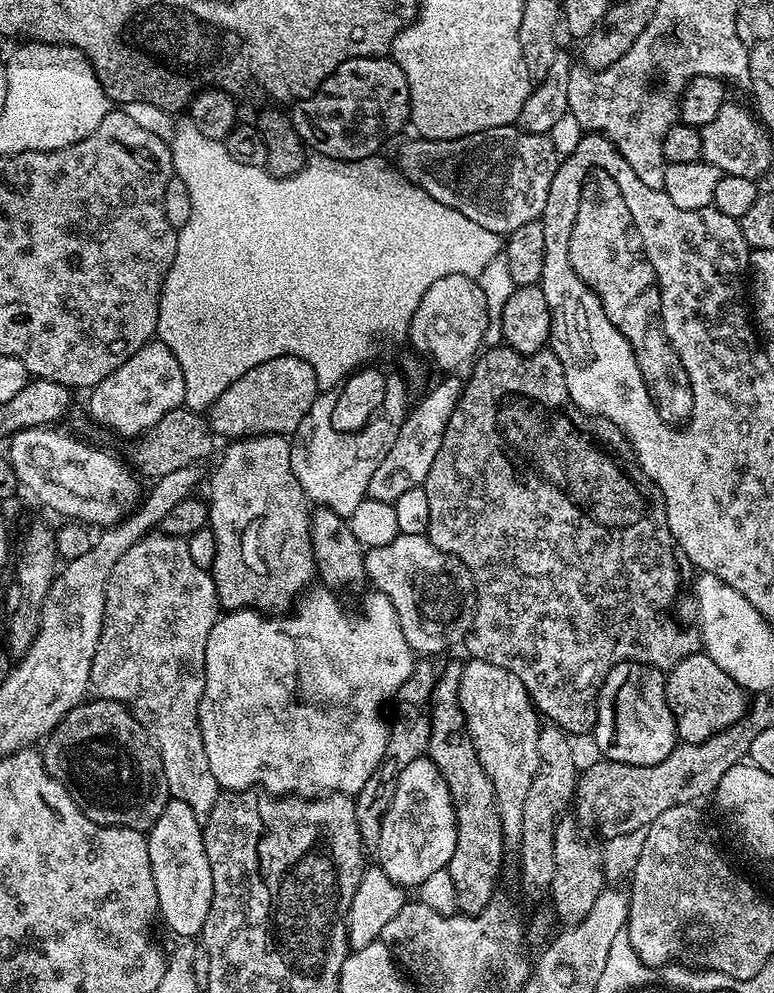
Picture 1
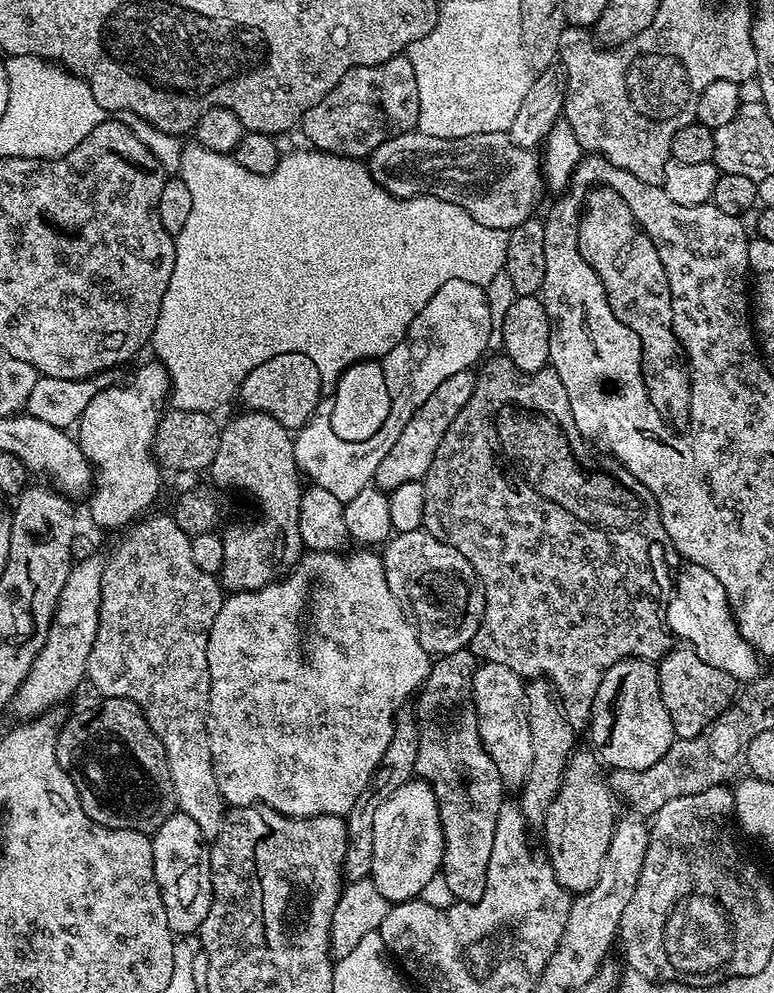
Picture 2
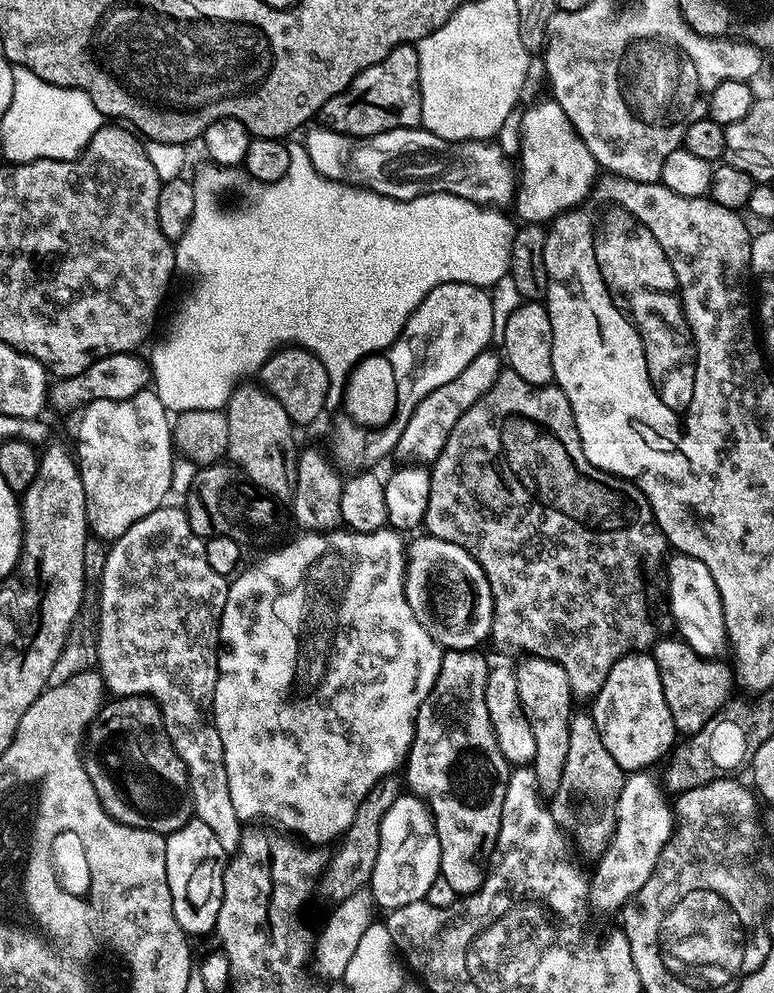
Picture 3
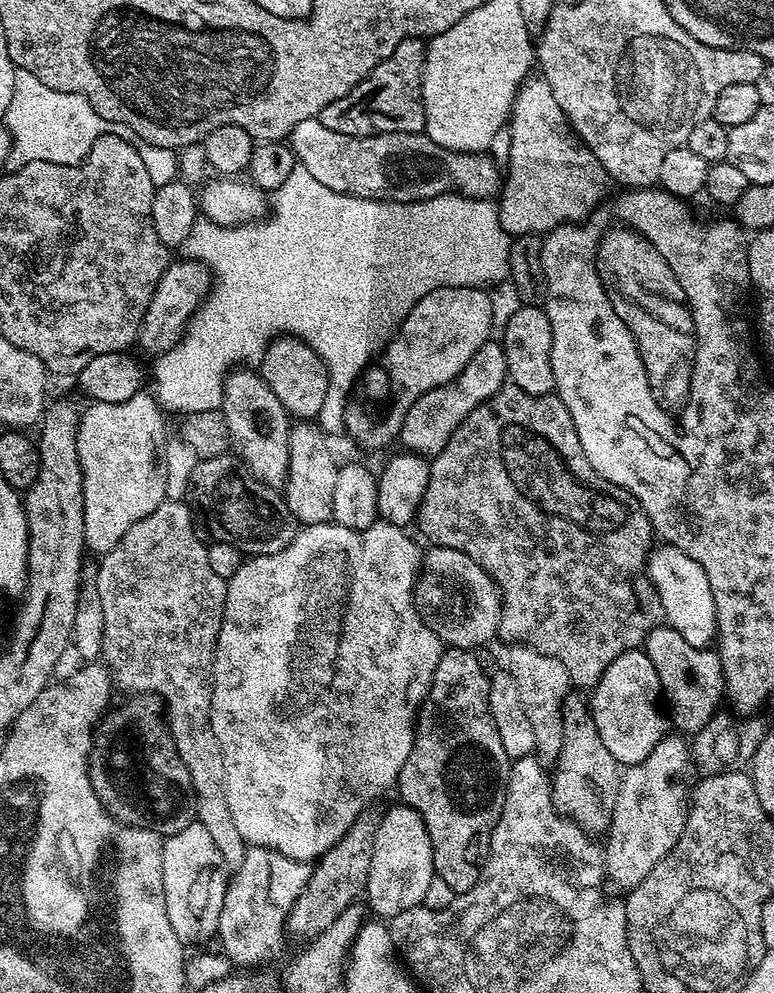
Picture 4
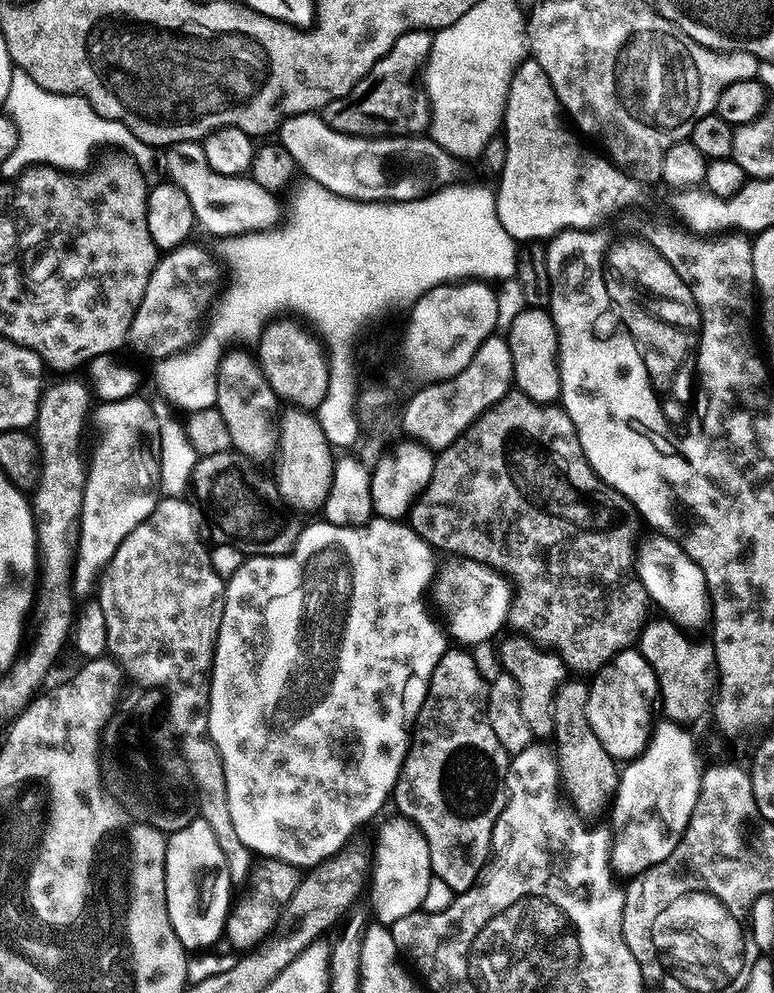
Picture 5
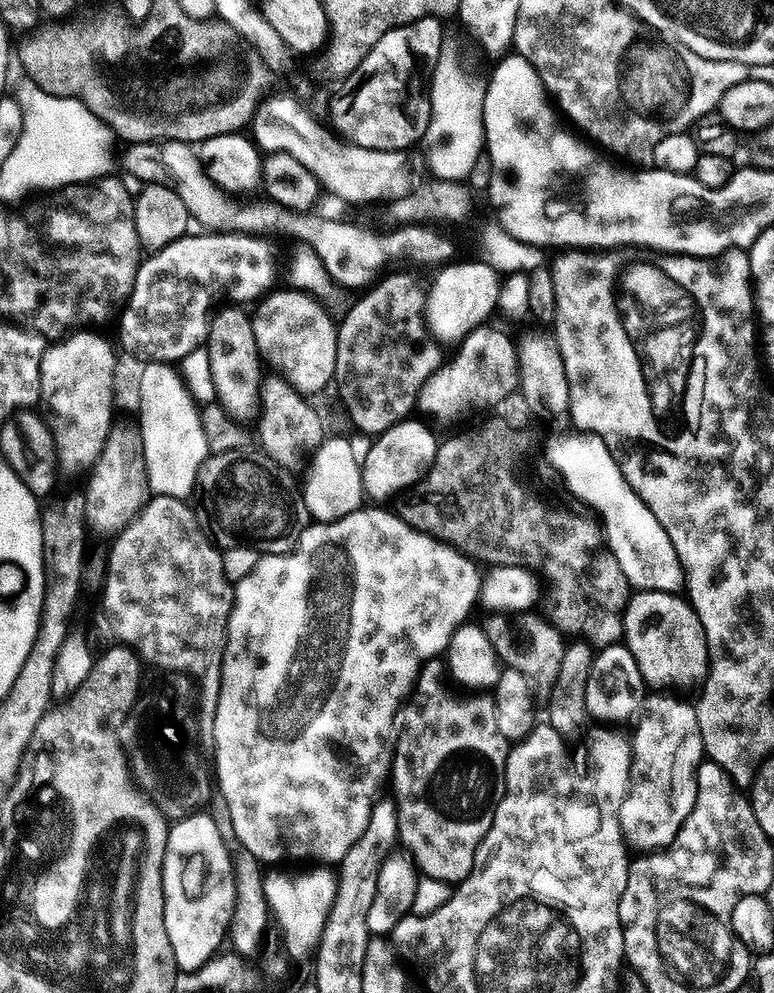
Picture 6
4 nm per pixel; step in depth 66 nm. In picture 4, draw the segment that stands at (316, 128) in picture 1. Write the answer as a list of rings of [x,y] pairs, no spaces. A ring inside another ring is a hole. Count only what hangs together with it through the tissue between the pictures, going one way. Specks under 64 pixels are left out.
[[[423,39],[403,40],[394,50],[394,54],[390,54],[390,58],[374,66],[371,74],[362,82],[358,82],[358,86],[354,86],[350,94],[330,102],[330,106],[323,108],[319,115],[320,122],[345,138],[363,136],[365,133],[370,136],[381,136],[383,132],[404,129],[416,134],[423,133],[424,89],[422,81],[425,51],[426,44]]]

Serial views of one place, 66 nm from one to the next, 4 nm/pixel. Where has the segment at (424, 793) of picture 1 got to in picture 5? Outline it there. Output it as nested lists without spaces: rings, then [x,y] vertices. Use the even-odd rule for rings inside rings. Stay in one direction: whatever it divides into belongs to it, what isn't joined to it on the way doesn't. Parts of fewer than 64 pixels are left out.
[[[399,814],[393,817],[393,820],[386,821],[380,828],[376,842],[376,860],[374,856],[374,863],[370,868],[370,912],[375,923],[385,926],[398,922],[398,918],[406,918],[406,914],[423,909],[427,886],[433,877],[428,843],[423,834],[411,820],[405,820]]]

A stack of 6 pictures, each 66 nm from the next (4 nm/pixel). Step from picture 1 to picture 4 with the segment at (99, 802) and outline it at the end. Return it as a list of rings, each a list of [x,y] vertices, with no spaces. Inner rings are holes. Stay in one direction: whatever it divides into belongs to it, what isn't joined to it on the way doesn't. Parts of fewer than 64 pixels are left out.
[[[132,694],[125,704],[117,703],[104,713],[94,729],[92,751],[88,754],[88,773],[98,798],[122,824],[135,828],[151,828],[161,837],[167,838],[186,830],[197,819],[196,795],[186,762],[174,746],[174,738],[168,732],[166,709],[155,694]]]

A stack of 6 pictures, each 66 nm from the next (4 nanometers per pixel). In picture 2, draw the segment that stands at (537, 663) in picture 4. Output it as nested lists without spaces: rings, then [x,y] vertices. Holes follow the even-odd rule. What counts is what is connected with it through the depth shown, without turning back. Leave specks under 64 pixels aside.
[[[543,678],[529,680],[524,685],[524,707],[528,710],[528,721],[530,722],[530,743],[534,745],[534,758],[530,762],[530,770],[528,777],[524,780],[522,787],[519,789],[520,797],[518,803],[524,814],[525,820],[529,825],[543,825],[546,814],[550,810],[550,806],[554,802],[554,798],[558,794],[558,790],[564,781],[564,771],[568,766],[569,760],[572,758],[573,752],[577,751],[576,736],[577,729],[570,726],[570,722],[564,717],[564,712],[560,709],[560,702],[556,698],[552,685]]]

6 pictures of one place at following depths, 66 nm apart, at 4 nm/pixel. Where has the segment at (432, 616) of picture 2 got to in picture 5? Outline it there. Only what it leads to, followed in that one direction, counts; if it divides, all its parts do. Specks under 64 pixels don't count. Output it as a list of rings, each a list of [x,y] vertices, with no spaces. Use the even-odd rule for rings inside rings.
[[[465,559],[452,563],[456,564],[448,564],[445,568],[443,565],[439,569],[434,584],[434,593],[449,615],[447,635],[464,646],[480,644],[508,624],[508,608],[514,595],[513,585],[495,568],[488,568],[485,564]]]

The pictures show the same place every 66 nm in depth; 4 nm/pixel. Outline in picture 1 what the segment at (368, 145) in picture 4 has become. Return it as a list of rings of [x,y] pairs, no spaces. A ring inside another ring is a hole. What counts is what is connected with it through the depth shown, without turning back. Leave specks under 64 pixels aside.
[[[507,124],[457,140],[415,139],[400,152],[407,179],[438,202],[466,214],[470,222],[478,222],[482,230],[507,234],[545,213],[550,182],[558,167],[556,148],[548,136]]]

